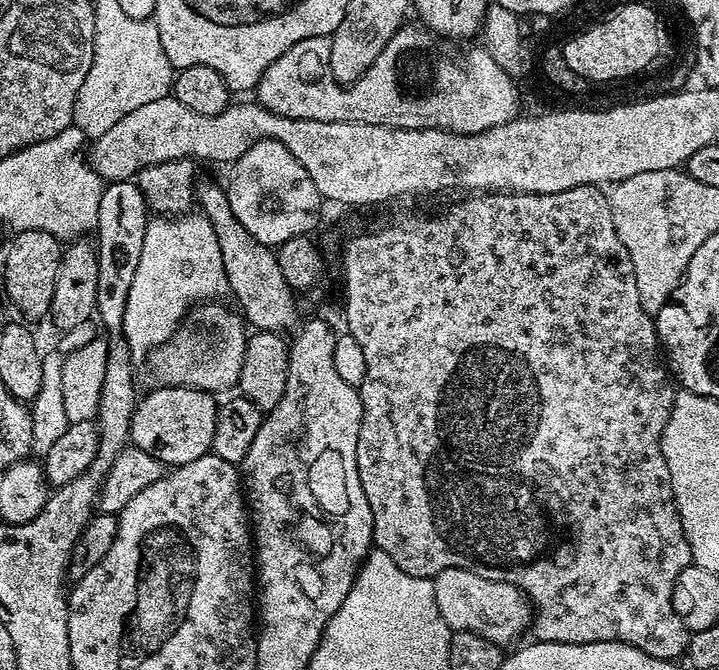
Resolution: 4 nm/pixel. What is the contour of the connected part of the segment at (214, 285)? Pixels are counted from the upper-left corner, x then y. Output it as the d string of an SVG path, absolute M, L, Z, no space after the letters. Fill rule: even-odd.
M185 214L183 216L173 216L171 218L149 219L146 238L142 238L142 258L138 261L138 271L134 273L134 282L130 285L130 298L126 302L126 314L124 315L124 341L130 346L133 357L140 358L151 353L168 340L171 340L176 329L180 327L182 321L187 317L193 306L201 302L211 301L221 291L225 291L226 281L224 279L224 267L222 266L222 250L218 250L218 234L214 234L214 226L202 214Z

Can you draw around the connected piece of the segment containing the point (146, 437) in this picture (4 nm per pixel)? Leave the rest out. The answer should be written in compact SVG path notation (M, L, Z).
M156 386L149 396L141 395L129 426L131 447L146 450L165 466L194 462L212 451L218 400L211 392L197 388Z

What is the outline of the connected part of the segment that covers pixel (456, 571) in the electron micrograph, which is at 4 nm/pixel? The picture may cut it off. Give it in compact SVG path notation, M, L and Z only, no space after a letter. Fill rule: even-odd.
M447 568L432 580L434 602L438 602L438 614L452 632L482 634L490 642L507 646L530 628L530 601L519 588L506 582L482 578L465 568Z

